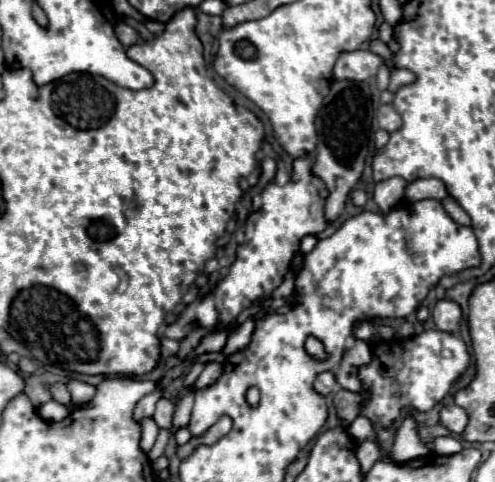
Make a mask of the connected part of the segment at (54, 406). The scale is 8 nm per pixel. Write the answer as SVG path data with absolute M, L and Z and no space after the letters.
M46 402L44 406L40 406L38 414L40 414L44 420L60 422L60 420L64 420L70 412L68 412L66 406L62 406L62 404L58 404L58 402Z

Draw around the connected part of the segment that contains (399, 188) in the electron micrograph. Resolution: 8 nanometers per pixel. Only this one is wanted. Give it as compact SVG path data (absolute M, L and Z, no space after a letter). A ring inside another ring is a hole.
M392 176L388 180L382 180L376 184L376 192L374 192L374 198L376 198L376 204L380 206L380 210L386 214L390 212L392 204L396 206L396 202L400 204L402 202L402 196L404 196L404 190L406 190L408 182L400 176Z

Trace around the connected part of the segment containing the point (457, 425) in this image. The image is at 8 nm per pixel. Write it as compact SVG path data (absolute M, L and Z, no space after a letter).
M450 404L450 406L444 406L440 410L440 422L444 428L448 428L452 434L462 434L462 430L466 428L466 410L462 410L460 406L456 404Z

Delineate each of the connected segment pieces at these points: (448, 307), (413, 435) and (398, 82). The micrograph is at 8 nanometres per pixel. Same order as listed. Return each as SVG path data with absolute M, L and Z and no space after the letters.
M438 300L436 306L432 308L432 320L436 324L438 320L438 330L446 330L446 332L458 332L458 326L460 326L460 318L462 318L462 312L460 312L460 306L452 300Z
M406 416L396 432L394 450L390 456L396 462L408 462L408 460L414 460L414 458L420 458L426 454L430 454L430 450L426 448L426 444L420 442L418 432L416 432L416 422L412 420L412 416Z
M392 70L392 74L390 74L390 86L388 86L388 90L390 90L390 92L396 92L400 86L412 84L414 80L416 80L416 76L414 76L410 70Z

